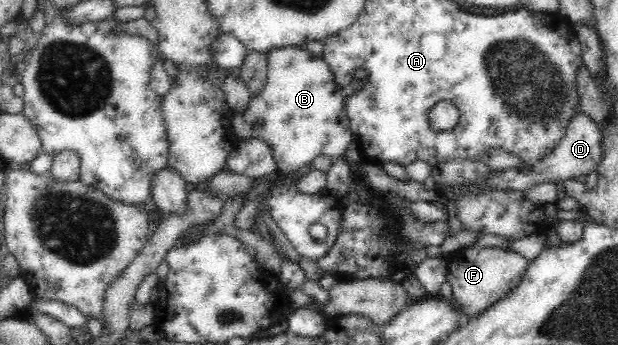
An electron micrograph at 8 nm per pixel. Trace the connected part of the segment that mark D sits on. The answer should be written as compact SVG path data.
M577 112L567 126L565 135L560 142L540 161L531 167L505 168L495 173L484 187L499 189L517 189L519 191L535 187L540 183L565 182L569 179L582 180L583 177L596 171L601 161L601 128L583 112Z

